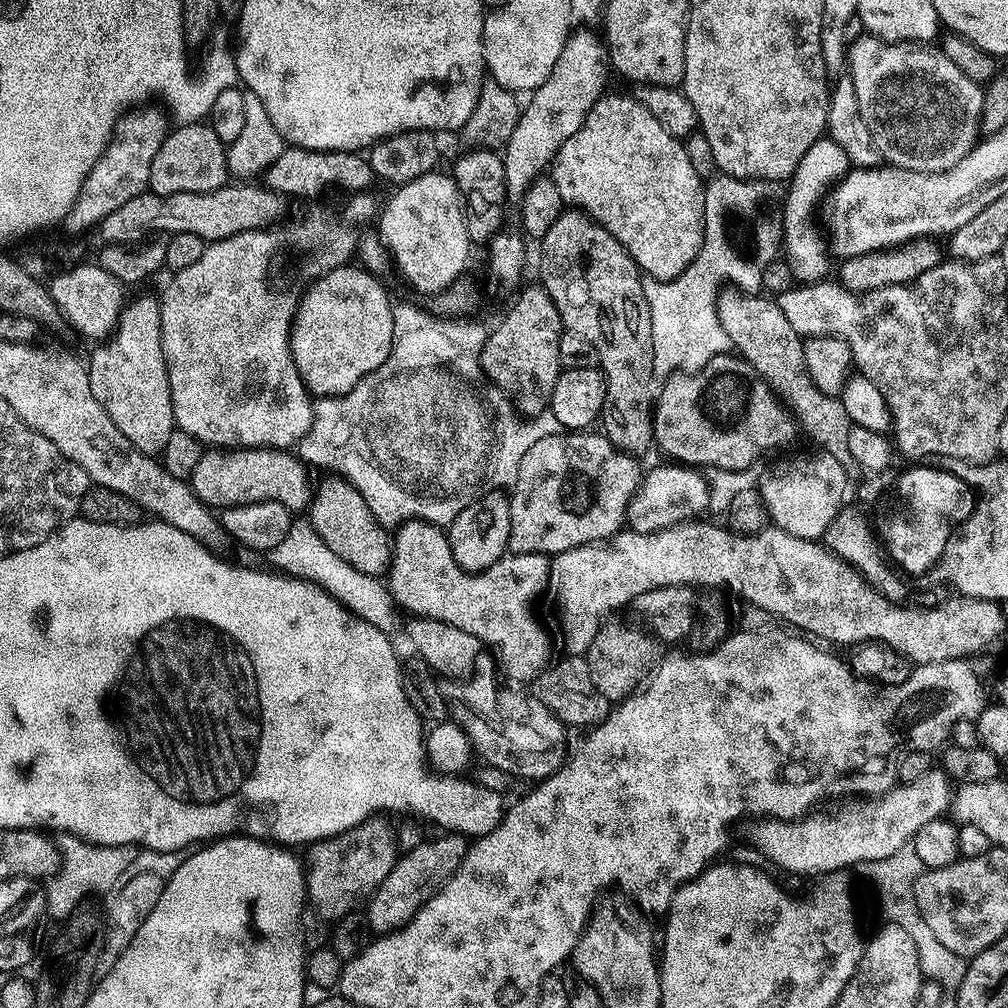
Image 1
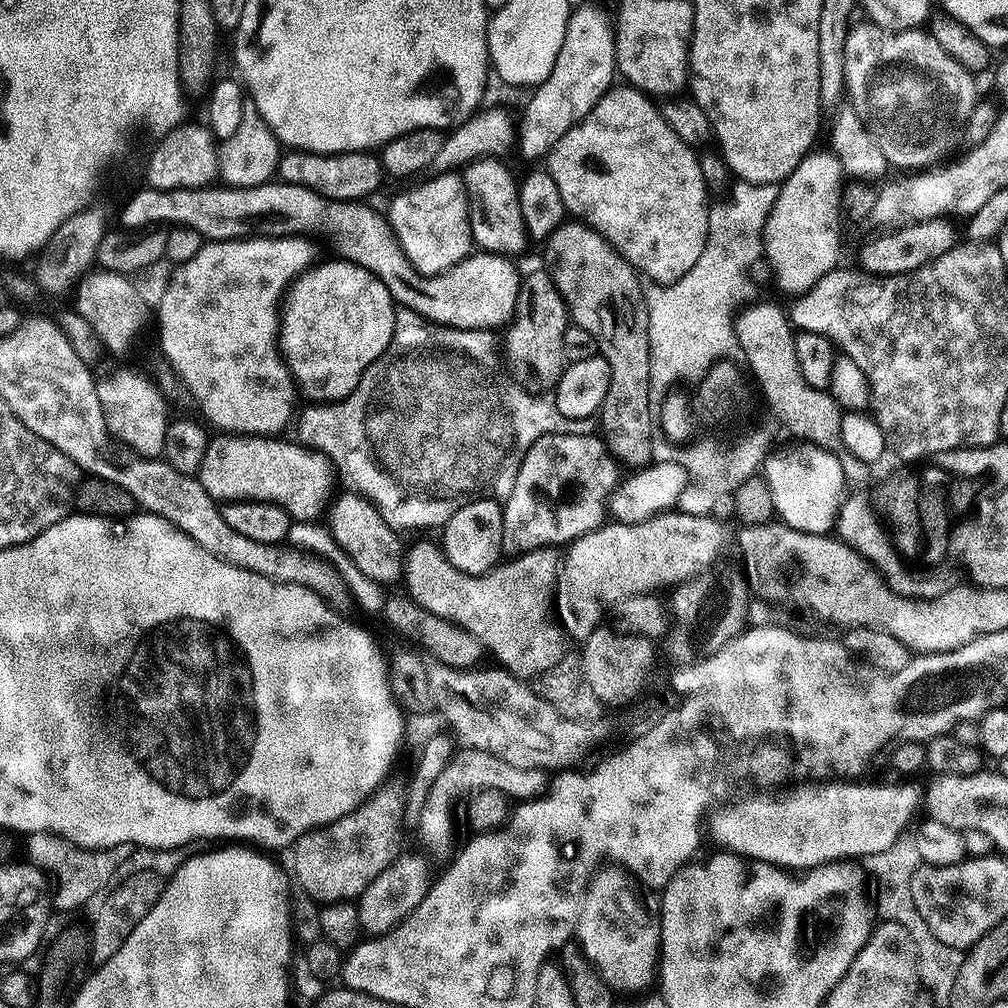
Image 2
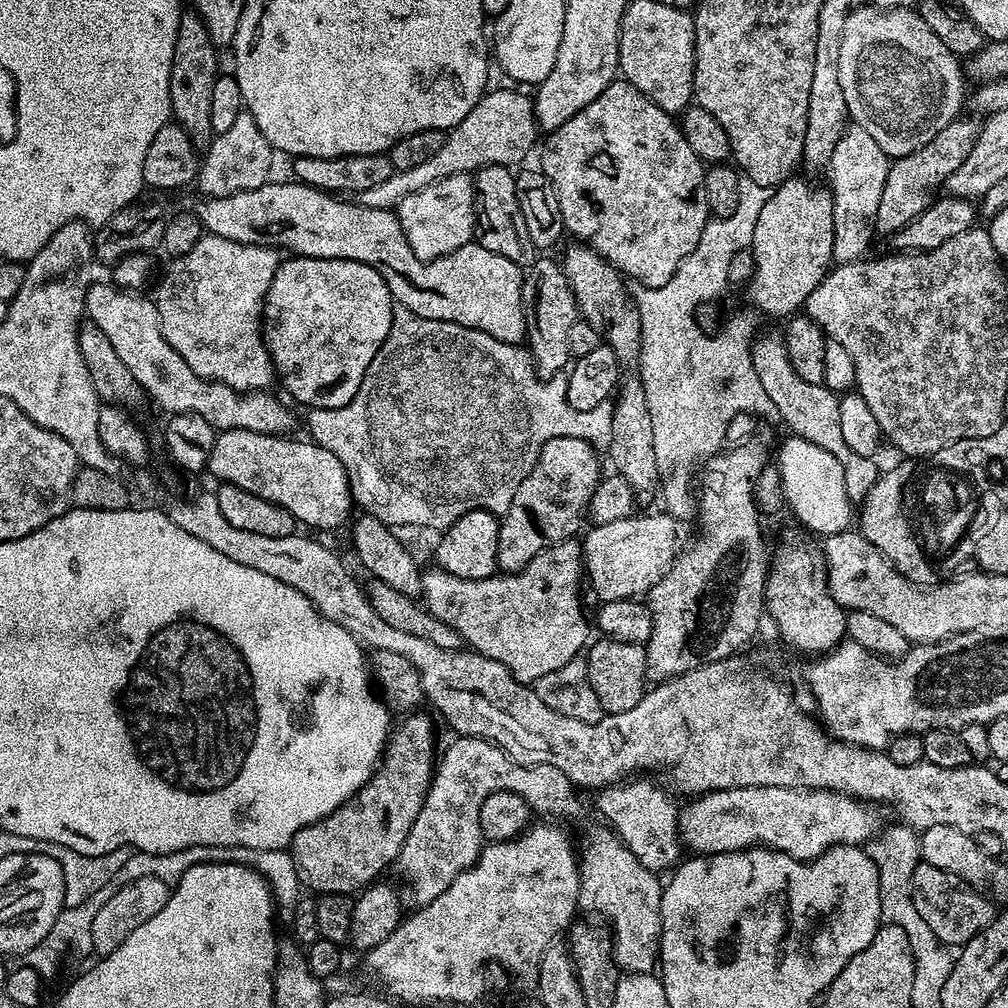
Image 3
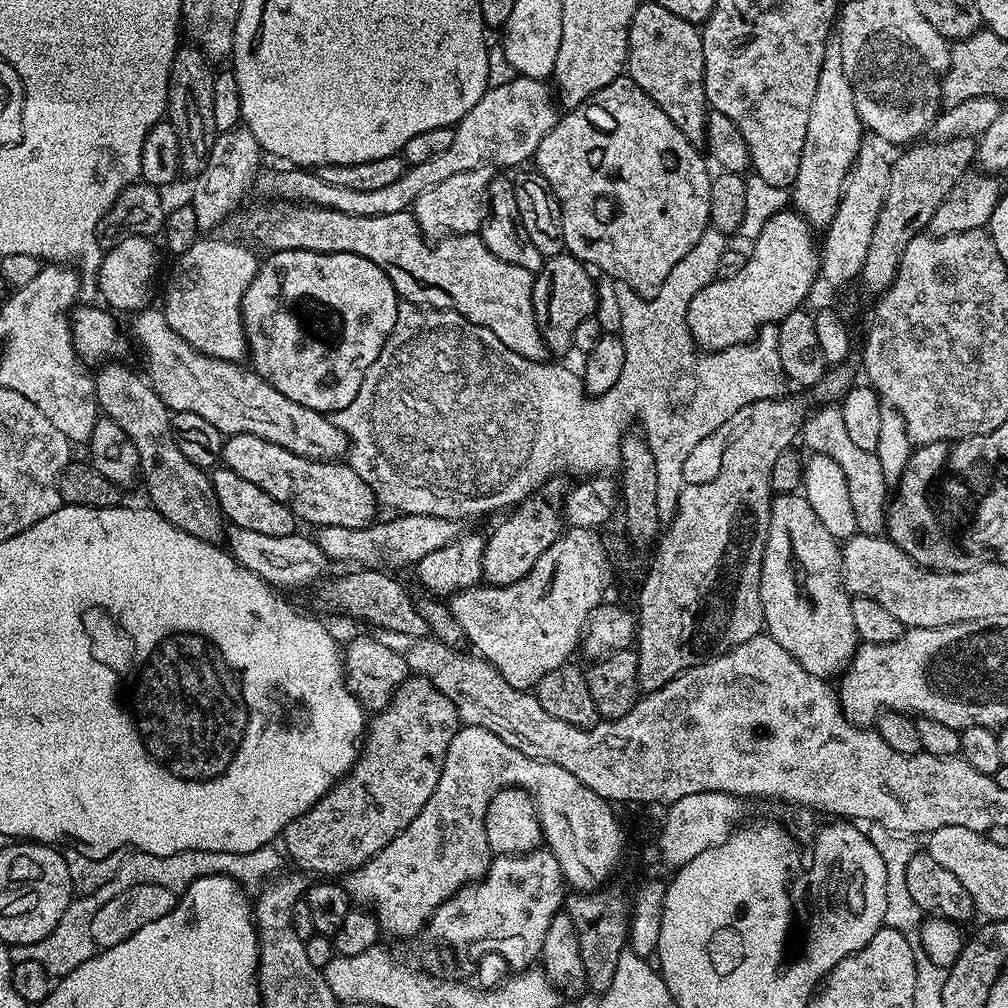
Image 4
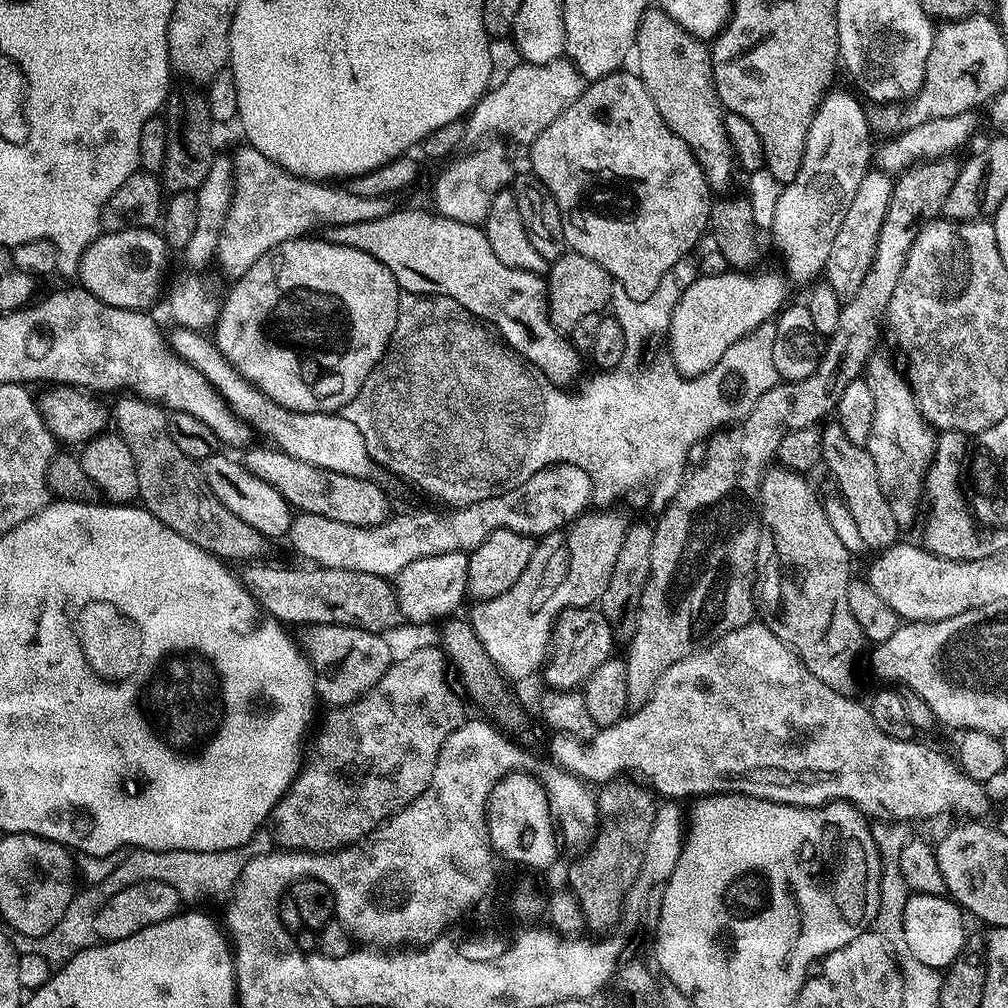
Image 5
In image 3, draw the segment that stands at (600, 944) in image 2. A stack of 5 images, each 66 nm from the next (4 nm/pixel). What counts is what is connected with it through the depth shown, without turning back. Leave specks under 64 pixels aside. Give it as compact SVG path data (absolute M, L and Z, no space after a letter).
M607 826L588 828L578 840L578 869L580 872L579 911L593 912L601 921L608 920L607 927L612 937L612 955L616 957L617 969L625 973L651 973L657 967L660 958L660 893L662 880L657 873L650 871L632 851L620 841L619 836Z

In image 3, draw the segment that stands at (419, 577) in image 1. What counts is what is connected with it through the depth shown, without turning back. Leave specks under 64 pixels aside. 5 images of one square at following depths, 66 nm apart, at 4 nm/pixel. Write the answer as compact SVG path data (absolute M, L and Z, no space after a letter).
M569 538L561 544L553 544L551 548L542 550L520 572L487 576L485 580L458 578L441 568L429 568L429 572L427 569L421 575L420 581L424 587L422 598L432 617L446 622L446 626L455 630L471 651L494 662L502 662L502 666L510 670L514 679L523 684L531 685L542 678L542 674L550 674L550 670L566 666L566 662L585 651L589 643L588 624L580 613L580 580L582 584L586 573L584 554L575 539Z

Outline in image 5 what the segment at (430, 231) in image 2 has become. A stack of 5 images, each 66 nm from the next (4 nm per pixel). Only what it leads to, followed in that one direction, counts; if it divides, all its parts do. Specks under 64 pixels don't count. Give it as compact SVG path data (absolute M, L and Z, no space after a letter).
M472 152L461 160L455 160L447 165L449 168L436 180L436 189L432 192L435 211L451 220L483 225L488 217L490 202L494 202L494 198L505 191L514 179L512 164L504 152Z

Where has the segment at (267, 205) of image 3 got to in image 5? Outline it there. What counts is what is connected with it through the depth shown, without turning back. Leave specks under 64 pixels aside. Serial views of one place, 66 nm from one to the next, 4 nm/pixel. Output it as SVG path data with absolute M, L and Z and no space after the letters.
M400 206L396 211L386 214L386 218L374 218L374 222L334 224L325 227L322 236L332 244L350 246L354 250L370 254L370 258L378 258L378 262L382 262L382 266L386 266L386 270L394 274L404 292L416 292L420 296L448 296L454 302L458 302L458 306L465 308L471 316L483 320L495 329L505 344L509 344L535 368L542 370L546 378L558 385L567 385L567 380L575 378L582 356L573 346L571 339L566 338L565 333L557 331L550 322L546 307L545 281L537 273L514 270L514 266L506 266L506 262L501 262L494 255L494 250L490 250L490 242L483 227L429 212L423 212L420 208Z

